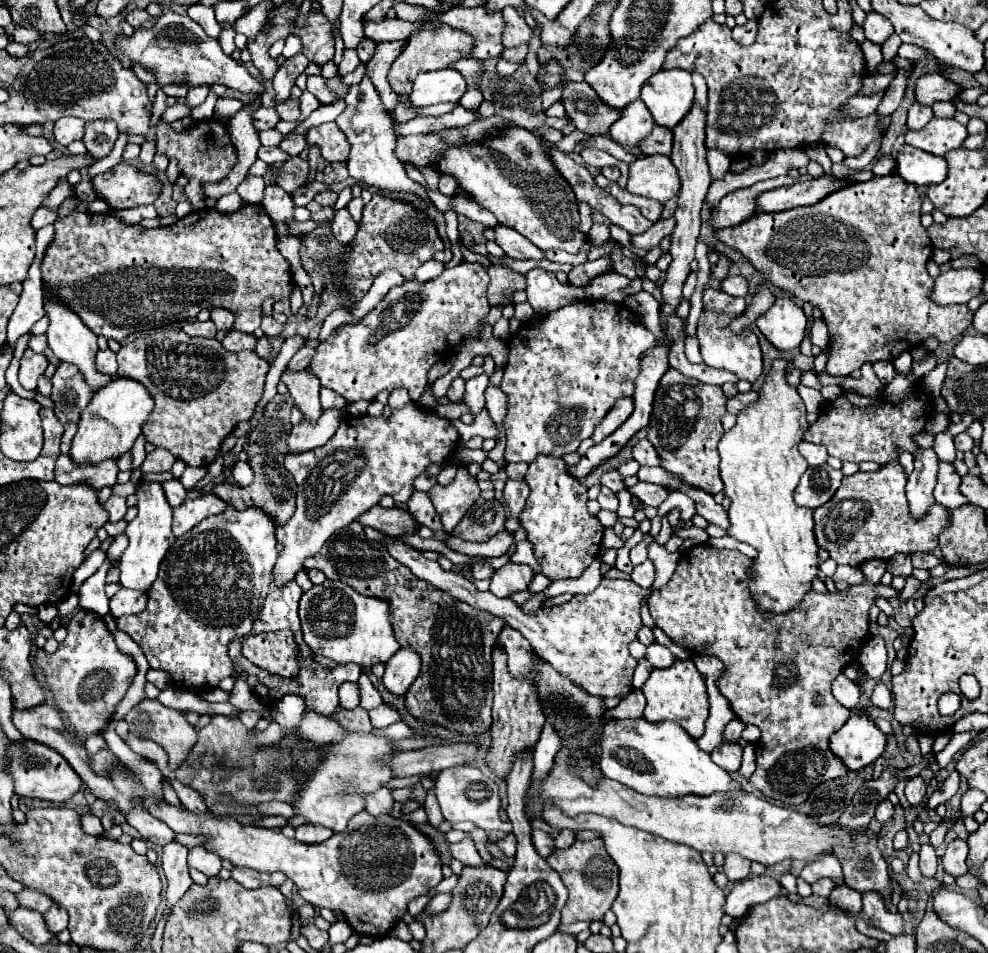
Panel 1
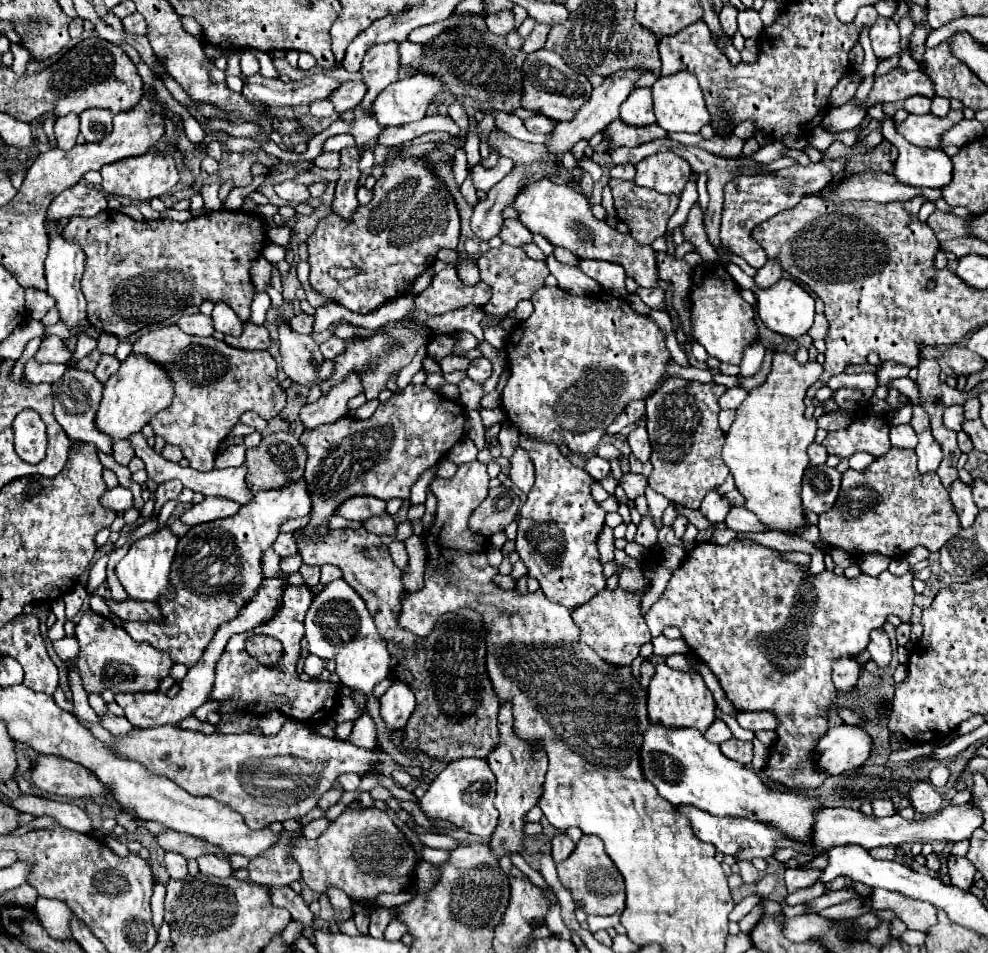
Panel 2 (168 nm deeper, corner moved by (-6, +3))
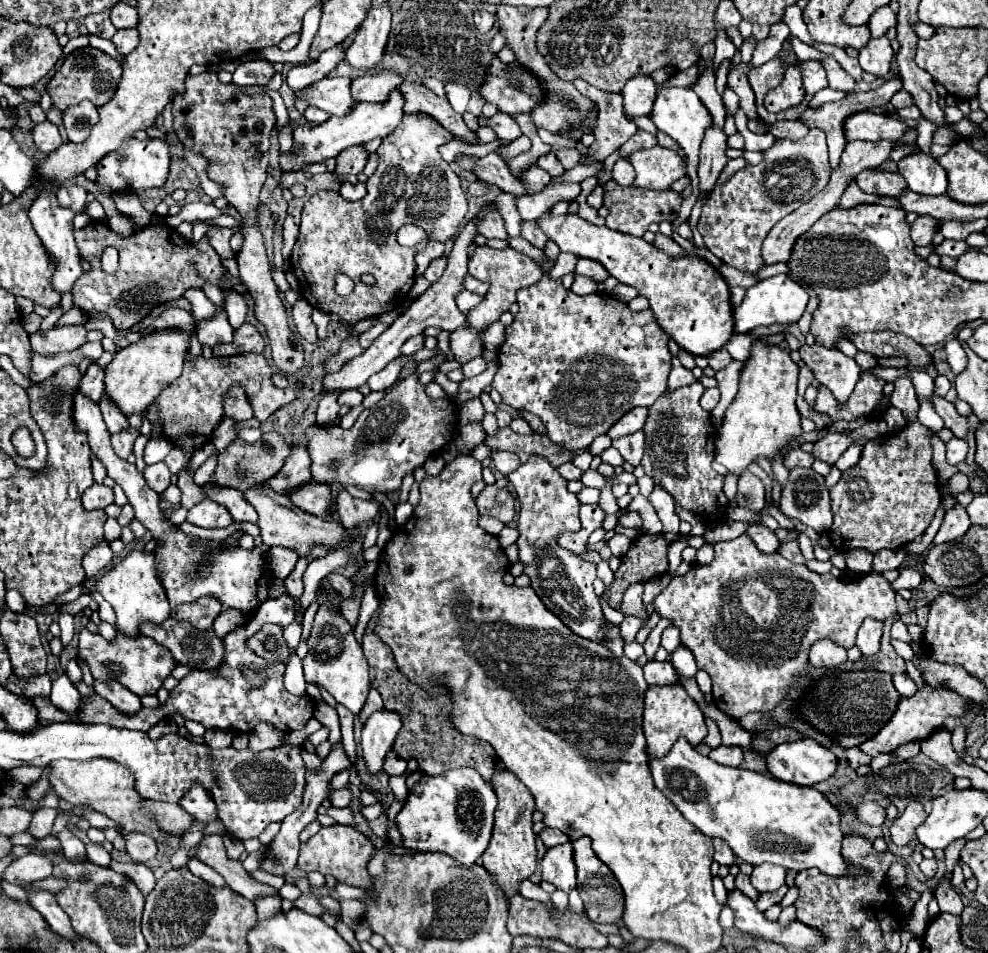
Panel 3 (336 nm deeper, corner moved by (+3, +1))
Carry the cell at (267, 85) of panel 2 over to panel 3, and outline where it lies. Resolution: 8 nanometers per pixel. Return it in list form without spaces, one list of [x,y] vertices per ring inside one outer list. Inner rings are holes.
[[[323,78],[307,88],[297,90],[295,98],[305,100],[309,106],[325,110],[331,116],[345,116],[355,106],[351,100],[349,84],[349,78]]]

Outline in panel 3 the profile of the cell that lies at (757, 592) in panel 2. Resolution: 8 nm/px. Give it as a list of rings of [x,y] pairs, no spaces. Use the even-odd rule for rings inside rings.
[[[749,536],[717,542],[711,564],[691,564],[689,572],[671,578],[667,588],[653,600],[655,612],[669,618],[679,628],[681,644],[689,648],[697,666],[713,680],[713,704],[731,718],[747,712],[775,710],[793,690],[799,690],[809,676],[809,650],[813,642],[829,638],[841,648],[855,646],[855,634],[865,618],[897,618],[895,590],[879,572],[869,572],[853,580],[835,578],[833,574],[811,572],[803,564],[793,564],[781,554],[759,552]]]

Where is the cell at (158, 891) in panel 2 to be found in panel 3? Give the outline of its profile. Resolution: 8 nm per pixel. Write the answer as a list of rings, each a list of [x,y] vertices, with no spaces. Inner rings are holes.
[[[113,860],[109,868],[113,868],[115,872],[125,874],[127,878],[131,878],[135,882],[135,886],[143,892],[143,896],[147,896],[155,888],[155,876],[153,876],[153,872],[145,864],[137,864],[137,862],[121,864],[121,862]]]

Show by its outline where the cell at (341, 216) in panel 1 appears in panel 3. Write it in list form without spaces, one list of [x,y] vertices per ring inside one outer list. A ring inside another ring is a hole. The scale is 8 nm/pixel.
[[[363,146],[347,148],[337,156],[337,166],[335,174],[337,176],[349,176],[349,174],[359,174],[365,168],[367,162],[367,152]]]

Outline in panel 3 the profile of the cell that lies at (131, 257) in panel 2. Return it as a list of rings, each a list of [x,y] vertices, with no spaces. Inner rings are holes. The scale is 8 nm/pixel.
[[[93,220],[85,228],[75,230],[75,242],[81,258],[91,264],[91,270],[83,272],[75,280],[73,304],[89,318],[107,314],[115,330],[131,330],[137,322],[149,316],[155,306],[181,298],[189,288],[201,290],[203,284],[221,286],[227,278],[227,268],[209,244],[207,236],[199,242],[189,242],[165,222],[153,222],[123,238],[113,232],[107,222]],[[107,246],[115,246],[119,250],[119,270],[115,274],[105,274],[101,270],[99,260]]]

